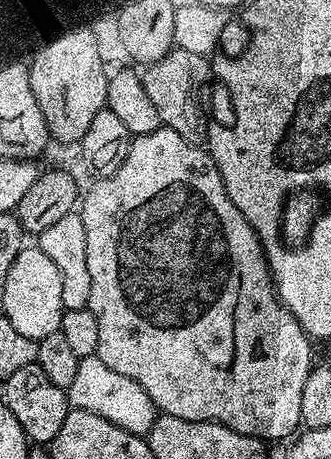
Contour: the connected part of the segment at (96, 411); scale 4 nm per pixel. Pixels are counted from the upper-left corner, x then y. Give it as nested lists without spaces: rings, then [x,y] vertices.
[[[96,355],[79,360],[76,375],[72,375],[68,396],[73,408],[92,411],[92,415],[100,415],[100,419],[108,419],[108,423],[116,423],[116,427],[126,429],[129,433],[149,434],[156,416],[152,399],[148,399],[144,387],[112,371],[112,367],[108,367],[108,363]]]

